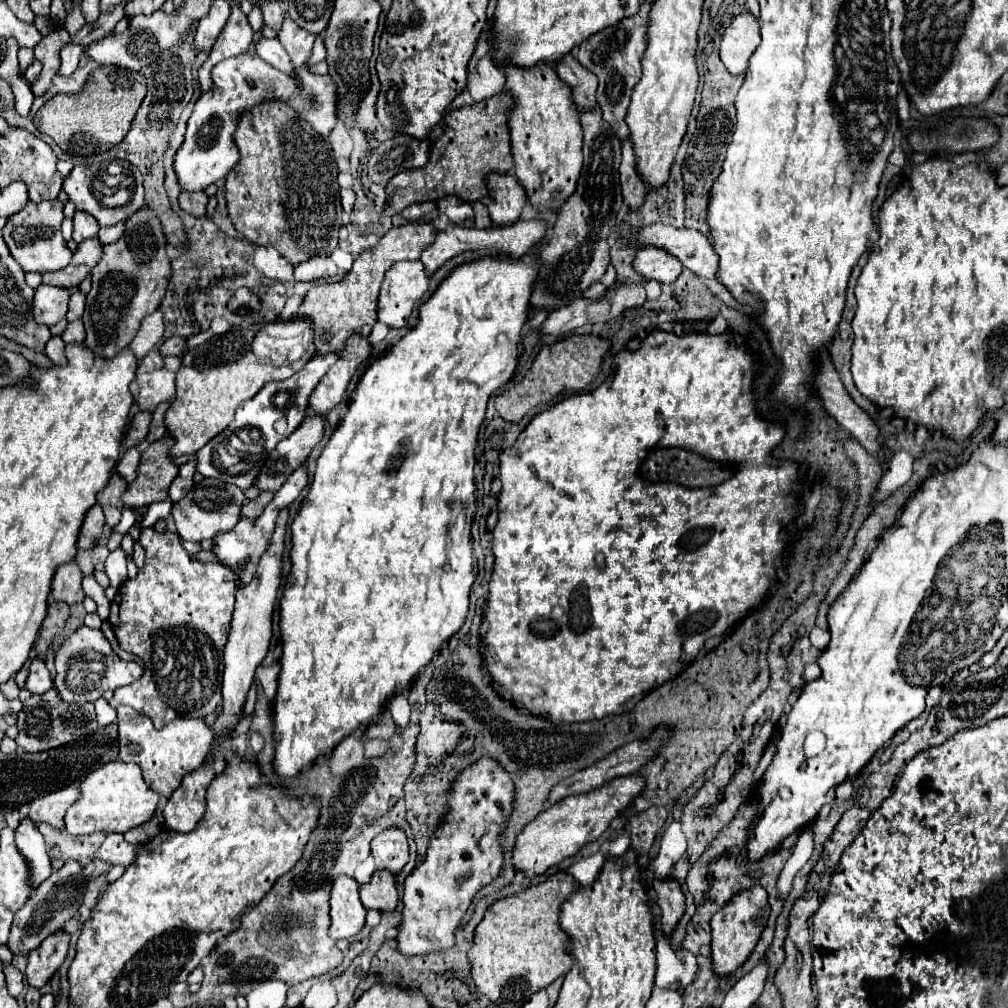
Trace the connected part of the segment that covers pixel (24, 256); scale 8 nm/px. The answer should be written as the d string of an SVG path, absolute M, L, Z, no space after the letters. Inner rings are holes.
M46 200L40 204L28 202L24 210L16 212L12 218L8 218L4 226L4 240L14 256L14 260L26 270L26 272L52 272L52 270L62 270L70 258L72 252L68 250L60 224L64 220L64 204L56 200Z

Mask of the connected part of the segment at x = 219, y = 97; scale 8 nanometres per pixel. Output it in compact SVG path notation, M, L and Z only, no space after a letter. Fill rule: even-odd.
M286 16L278 32L278 40L290 54L294 74L284 74L248 52L222 60L212 68L212 90L198 94L194 112L188 120L186 140L176 152L174 160L174 170L178 174L182 190L204 190L206 186L214 184L220 178L226 178L226 174L234 170L234 166L238 164L238 148L234 146L232 132L238 126L238 118L242 118L246 110L252 110L252 106L258 106L258 102L274 102L274 98L278 98L286 106L298 110L298 116L324 138L334 130L338 122L338 94L334 94L334 80L330 76L318 76L306 66L306 60L312 54L314 38L314 34L302 30L290 16Z

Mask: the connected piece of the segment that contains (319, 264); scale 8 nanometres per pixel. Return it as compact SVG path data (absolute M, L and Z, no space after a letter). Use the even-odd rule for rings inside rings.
M310 258L294 268L294 278L298 282L310 280L328 280L336 276L336 266L330 258Z

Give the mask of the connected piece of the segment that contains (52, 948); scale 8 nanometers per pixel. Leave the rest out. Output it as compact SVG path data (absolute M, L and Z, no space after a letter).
M54 932L40 944L40 948L30 952L26 980L32 988L42 990L46 984L50 984L52 976L64 964L64 958L68 954L68 942L70 936L66 932Z

